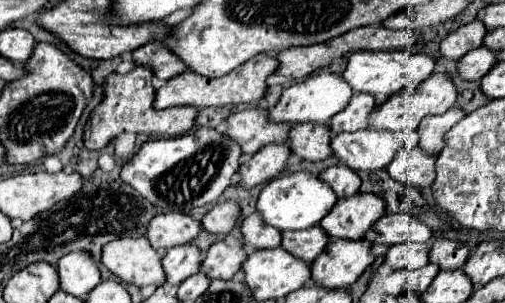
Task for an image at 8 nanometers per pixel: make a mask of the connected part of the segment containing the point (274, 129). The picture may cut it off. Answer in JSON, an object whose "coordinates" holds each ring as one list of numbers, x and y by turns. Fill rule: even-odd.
{"coordinates":[[262,107,244,109,232,113,228,119,228,131,232,139,238,141,244,155,254,155,266,143,286,143,290,123,272,123,268,121,268,111]]}

